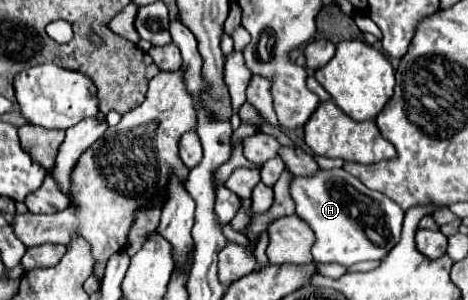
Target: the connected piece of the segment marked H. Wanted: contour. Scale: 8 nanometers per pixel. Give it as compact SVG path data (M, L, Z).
M344 168L320 170L314 176L296 176L290 186L296 214L314 230L316 244L312 256L320 264L336 262L352 266L364 260L382 260L400 240L404 210L370 188Z

